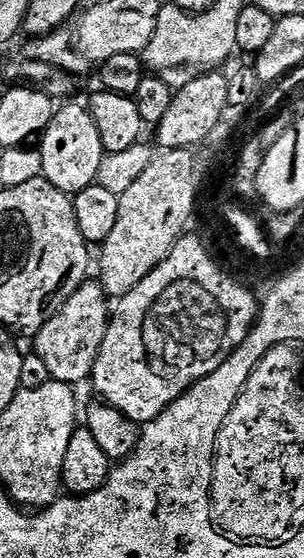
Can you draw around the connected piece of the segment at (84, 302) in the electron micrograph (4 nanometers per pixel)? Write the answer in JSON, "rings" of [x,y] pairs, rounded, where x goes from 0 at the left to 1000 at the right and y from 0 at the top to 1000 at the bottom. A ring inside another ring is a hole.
{"rings":[[[289,500],[230,529],[230,536],[112,600],[112,629],[151,651],[171,681],[211,683],[250,694],[260,683],[286,685],[303,674],[303,659],[322,643],[336,608],[349,608],[362,573],[362,534],[342,523],[326,502]],[[306,502],[306,504],[303,504]]]}

